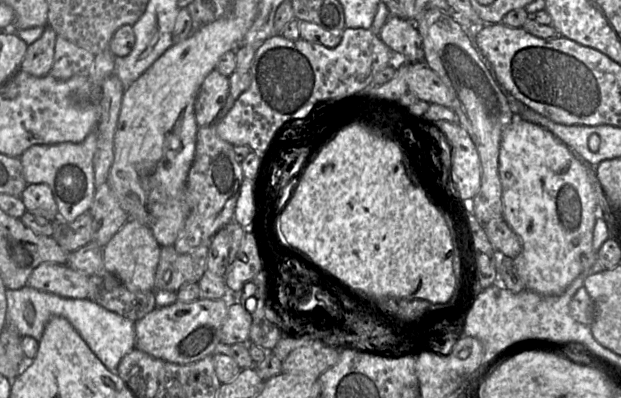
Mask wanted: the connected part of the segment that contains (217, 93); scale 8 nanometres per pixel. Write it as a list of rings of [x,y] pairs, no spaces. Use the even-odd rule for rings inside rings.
[[[216,69],[212,70],[202,82],[195,100],[194,113],[199,127],[216,123],[228,94],[229,78]]]

